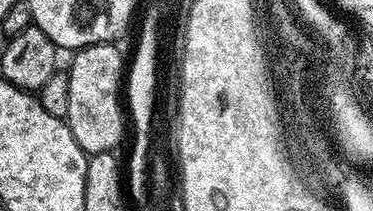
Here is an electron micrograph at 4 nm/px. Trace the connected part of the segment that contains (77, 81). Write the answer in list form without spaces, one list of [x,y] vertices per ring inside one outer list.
[[[118,43],[90,44],[78,49],[67,72],[69,82],[69,110],[66,122],[77,146],[88,154],[115,152],[123,140],[125,124],[125,100],[121,93],[125,88],[125,58]]]

